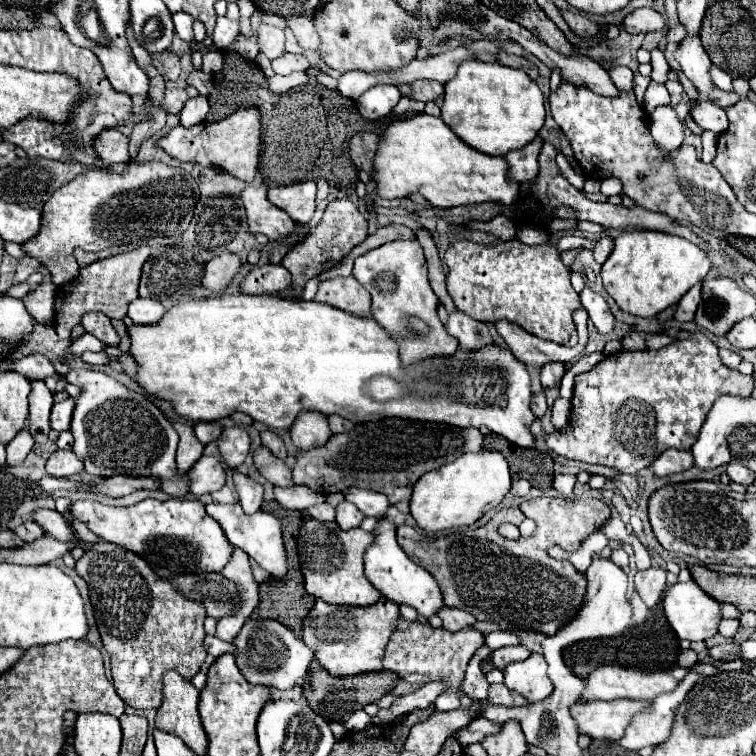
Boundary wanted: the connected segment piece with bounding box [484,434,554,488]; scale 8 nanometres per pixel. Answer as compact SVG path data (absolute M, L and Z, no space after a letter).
M496 434L484 438L484 450L498 450L506 456L514 480L528 480L534 488L552 488L552 458L536 448L524 450Z

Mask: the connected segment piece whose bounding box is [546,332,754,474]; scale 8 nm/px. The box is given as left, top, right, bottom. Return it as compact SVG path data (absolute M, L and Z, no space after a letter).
M702 332L692 334L688 340L676 340L660 350L622 350L606 356L592 370L576 376L568 432L546 436L546 444L550 450L564 458L590 464L604 464L624 474L634 474L642 468L648 468L656 460L656 456L660 456L666 448L690 450L700 434L700 428L710 408L720 396L730 394L750 398L752 390L754 378L744 376L738 370L726 368L718 356L718 346Z

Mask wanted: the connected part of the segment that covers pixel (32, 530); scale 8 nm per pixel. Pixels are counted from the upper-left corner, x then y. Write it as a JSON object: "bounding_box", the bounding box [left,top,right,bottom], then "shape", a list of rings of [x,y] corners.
{"bounding_box":[16,522,44,542],"shape":[[[24,522],[22,526],[18,526],[16,530],[16,536],[20,536],[24,542],[34,542],[34,540],[38,540],[44,532],[42,532],[42,528],[36,524],[36,522]]]}

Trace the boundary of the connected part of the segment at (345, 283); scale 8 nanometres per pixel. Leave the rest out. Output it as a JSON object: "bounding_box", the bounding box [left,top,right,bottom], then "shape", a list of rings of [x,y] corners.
{"bounding_box":[316,276,370,316],"shape":[[[338,276],[324,280],[316,292],[318,302],[326,302],[354,316],[368,316],[370,294],[354,276]]]}

